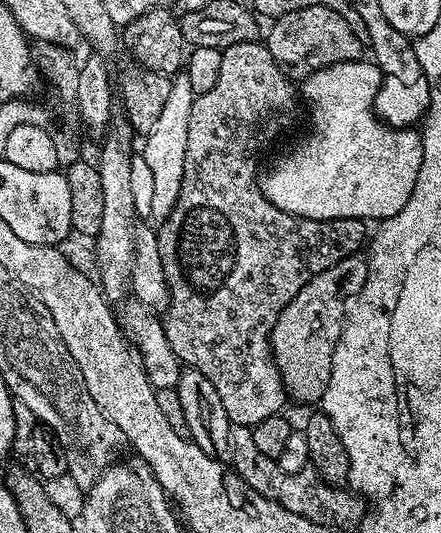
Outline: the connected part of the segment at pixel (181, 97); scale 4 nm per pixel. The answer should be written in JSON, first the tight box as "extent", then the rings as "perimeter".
{"extent":[141,74,196,222],"perimeter":[[[179,74],[171,81],[169,99],[161,109],[161,115],[153,125],[153,130],[142,137],[141,157],[149,164],[154,179],[153,203],[150,219],[162,222],[169,218],[173,206],[177,206],[177,194],[181,194],[181,178],[185,178],[185,146],[189,143],[189,110],[193,110],[196,94],[189,86],[186,74]]]}

